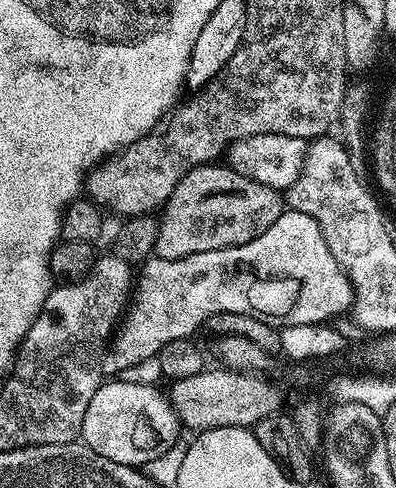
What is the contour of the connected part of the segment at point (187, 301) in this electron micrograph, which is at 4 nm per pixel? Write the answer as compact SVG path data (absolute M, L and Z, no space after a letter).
M287 208L280 215L280 219L276 219L276 223L272 223L272 227L268 227L268 231L264 231L264 235L256 235L256 239L252 239L243 245L236 247L228 247L220 251L200 251L188 255L184 259L160 259L157 255L151 255L141 262L139 271L136 273L136 284L132 289L132 300L129 302L128 308L124 313L124 320L121 322L120 328L117 330L116 336L113 338L112 344L107 352L102 355L102 371L107 378L114 379L119 375L126 375L129 369L134 369L137 365L142 365L145 361L153 362L157 358L158 353L166 344L172 343L173 340L184 340L194 335L194 332L205 326L209 317L215 317L218 313L235 313L236 315L252 315L256 319L266 321L272 326L281 327L283 325L320 325L323 323L333 322L333 317L338 317L342 312L349 310L354 304L354 286L350 284L350 276L340 267L340 263L336 263L336 259L332 255L332 251L328 247L328 243L324 239L324 235L320 231L318 221L312 219L312 215L304 215L300 211Z

